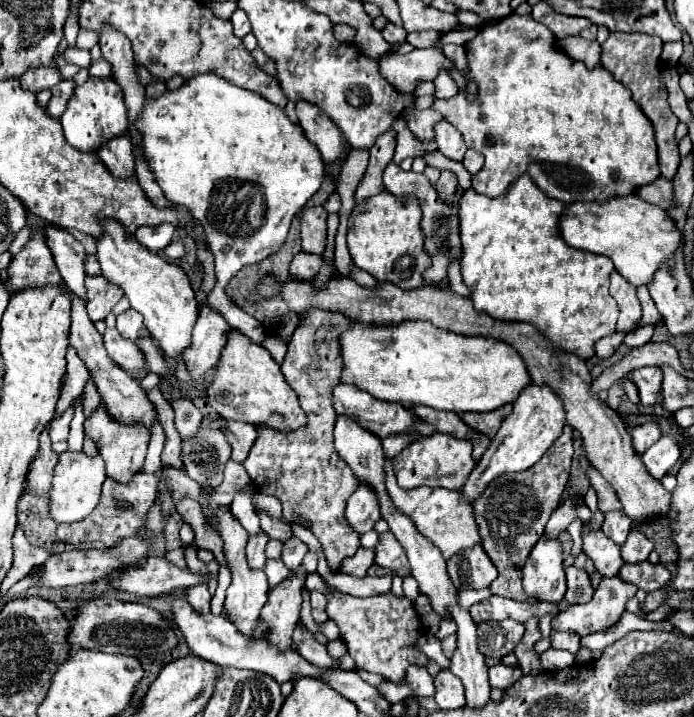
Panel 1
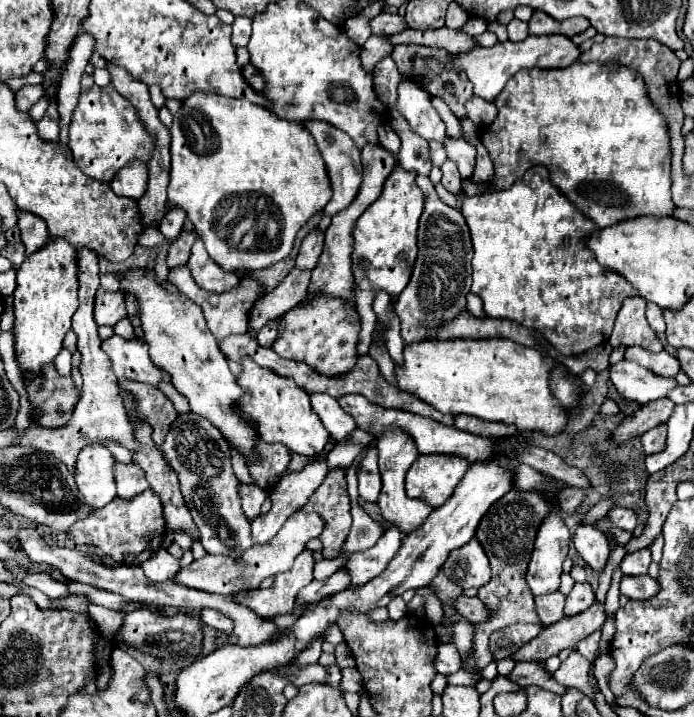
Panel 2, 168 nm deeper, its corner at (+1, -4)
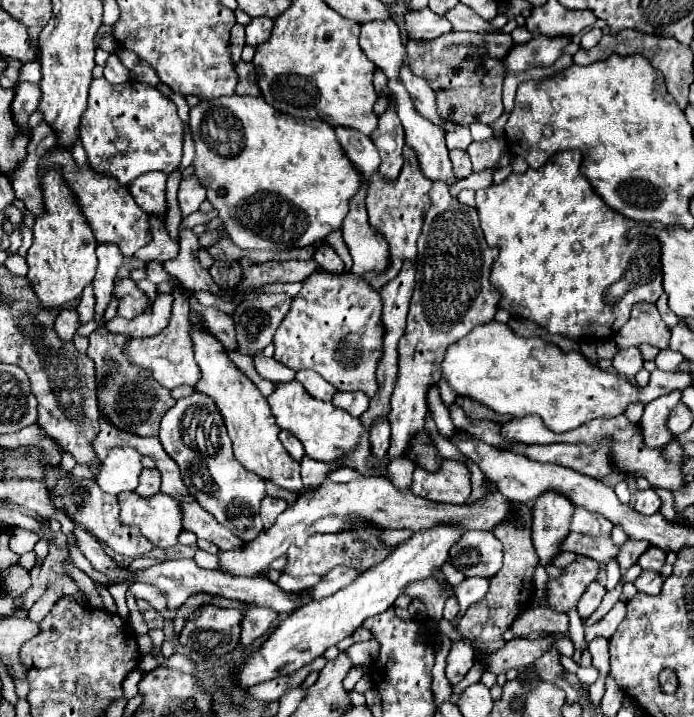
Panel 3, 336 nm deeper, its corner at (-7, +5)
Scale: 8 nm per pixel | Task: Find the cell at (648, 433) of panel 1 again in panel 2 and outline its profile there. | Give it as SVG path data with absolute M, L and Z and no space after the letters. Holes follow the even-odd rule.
M657 425L649 431L645 431L641 435L641 445L647 455L661 451L661 447L665 447L665 425Z

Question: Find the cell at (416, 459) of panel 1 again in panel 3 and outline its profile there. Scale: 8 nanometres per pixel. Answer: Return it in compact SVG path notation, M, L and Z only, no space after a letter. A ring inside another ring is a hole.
M445 460L445 466L437 474L425 474L425 470L417 468L413 472L411 490L415 496L431 500L431 502L447 502L447 504L465 504L471 494L469 470L463 462Z

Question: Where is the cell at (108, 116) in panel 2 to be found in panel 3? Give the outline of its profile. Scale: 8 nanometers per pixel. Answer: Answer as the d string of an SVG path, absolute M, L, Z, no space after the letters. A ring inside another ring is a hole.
M105 78L93 80L89 88L89 106L81 118L81 144L89 156L89 166L105 176L113 176L121 182L121 186L129 188L129 184L153 170L171 174L179 168L183 156L183 122L177 116L175 104L163 96L157 88L129 80L125 84L109 84Z

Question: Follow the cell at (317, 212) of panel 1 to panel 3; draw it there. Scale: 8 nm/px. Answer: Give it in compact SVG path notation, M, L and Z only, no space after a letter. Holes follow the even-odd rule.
M323 244L321 250L317 250L317 254L313 256L317 260L317 264L325 270L325 272L331 272L331 274L341 274L345 268L343 268L343 262L341 258L335 254L335 250L329 246L329 244Z

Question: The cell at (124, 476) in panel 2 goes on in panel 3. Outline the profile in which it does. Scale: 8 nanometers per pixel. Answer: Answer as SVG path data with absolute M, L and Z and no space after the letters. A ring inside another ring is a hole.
M145 468L143 474L141 474L141 482L139 482L139 486L137 486L135 492L139 496L143 496L143 498L149 498L149 496L155 496L159 492L159 486L161 486L161 474L159 474L159 470Z

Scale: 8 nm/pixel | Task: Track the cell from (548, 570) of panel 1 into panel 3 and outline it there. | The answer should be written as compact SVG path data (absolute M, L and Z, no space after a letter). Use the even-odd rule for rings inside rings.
M555 490L543 492L533 502L533 524L531 524L531 536L533 546L543 562L547 566L551 558L559 552L557 542L569 534L569 518L573 516L573 502Z

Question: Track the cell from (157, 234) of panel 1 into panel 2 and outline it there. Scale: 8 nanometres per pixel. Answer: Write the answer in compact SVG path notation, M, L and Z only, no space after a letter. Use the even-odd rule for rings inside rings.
M169 209L169 211L165 213L165 217L161 219L159 231L163 233L163 237L165 237L169 243L175 241L177 235L181 233L183 221L185 221L185 211L181 211L181 209Z

